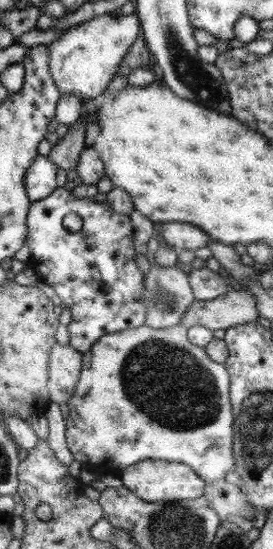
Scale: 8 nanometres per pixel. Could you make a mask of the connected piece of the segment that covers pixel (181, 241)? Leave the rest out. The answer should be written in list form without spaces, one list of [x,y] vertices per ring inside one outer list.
[[[178,222],[161,223],[160,237],[162,237],[164,243],[177,250],[190,249],[190,251],[204,247],[210,240],[199,227]]]

